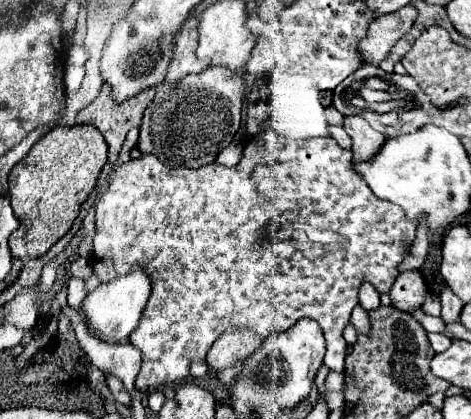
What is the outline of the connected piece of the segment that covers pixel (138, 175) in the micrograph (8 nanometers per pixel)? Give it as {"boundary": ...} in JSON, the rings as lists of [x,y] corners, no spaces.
{"boundary":[[[261,125],[259,127],[262,128],[261,132],[259,132],[259,128],[257,135],[251,135],[246,142],[248,144],[244,146],[241,161],[231,169],[227,169],[219,163],[209,163],[209,165],[203,165],[199,169],[167,167],[155,155],[143,155],[139,159],[131,159],[131,161],[123,163],[121,167],[117,167],[111,173],[109,189],[105,195],[101,195],[101,199],[97,203],[97,209],[95,209],[97,211],[95,213],[97,235],[93,239],[93,243],[95,243],[93,265],[99,259],[115,257],[113,269],[97,269],[95,275],[99,277],[99,281],[107,283],[119,275],[131,273],[135,263],[141,263],[141,265],[145,263],[147,275],[149,275],[151,285],[153,285],[153,291],[151,291],[151,297],[149,297],[147,307],[143,311],[143,317],[139,321],[139,327],[129,335],[131,345],[135,345],[143,355],[143,367],[135,379],[137,389],[149,389],[149,387],[153,389],[153,387],[159,387],[163,383],[173,383],[173,381],[185,379],[189,375],[191,363],[203,361],[209,347],[225,331],[243,327],[243,329],[255,331],[261,339],[265,339],[267,335],[277,335],[281,331],[287,331],[287,327],[291,327],[301,317],[309,317],[309,319],[315,319],[319,323],[319,327],[325,335],[325,341],[327,341],[325,365],[331,371],[343,373],[343,363],[345,363],[345,355],[347,355],[347,341],[343,339],[343,329],[349,323],[353,307],[359,303],[357,291],[359,291],[361,283],[365,283],[365,281],[371,283],[379,293],[389,291],[391,283],[397,277],[397,267],[403,261],[403,253],[415,239],[415,223],[405,217],[401,207],[397,207],[389,201],[381,201],[373,195],[373,191],[367,187],[367,183],[363,179],[359,179],[359,173],[355,173],[353,161],[351,161],[351,151],[341,149],[335,143],[335,139],[331,139],[331,137],[307,137],[301,141],[291,141],[291,139],[285,139],[283,135],[277,135],[273,129],[267,129]]]}

